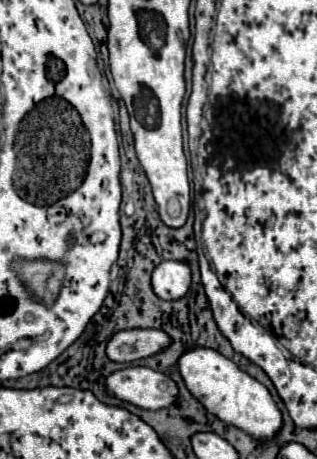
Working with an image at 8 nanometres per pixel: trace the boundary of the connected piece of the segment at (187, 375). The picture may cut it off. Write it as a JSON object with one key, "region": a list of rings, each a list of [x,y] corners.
{"region":[[[191,349],[189,353],[185,353],[185,357],[181,357],[179,371],[193,397],[197,397],[199,403],[223,423],[243,429],[259,443],[273,439],[281,431],[283,417],[269,389],[237,365],[233,365],[233,361],[229,361],[221,353],[213,349]]]}

